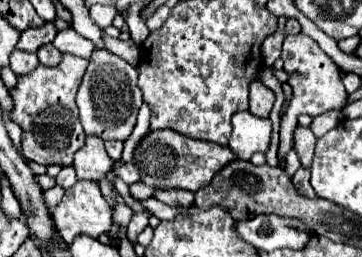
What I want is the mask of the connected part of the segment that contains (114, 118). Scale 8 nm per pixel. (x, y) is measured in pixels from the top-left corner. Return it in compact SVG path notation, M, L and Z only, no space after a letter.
M95 49L91 53L85 79L77 91L79 119L83 123L85 135L97 135L103 141L107 139L125 141L135 127L141 103L143 99L137 87L137 69L107 49Z

